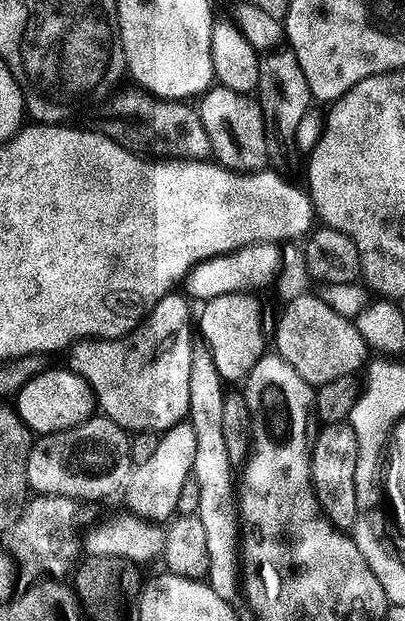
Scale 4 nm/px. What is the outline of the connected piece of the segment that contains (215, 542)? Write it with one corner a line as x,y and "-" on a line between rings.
204,342
193,345
191,358
191,394
189,395
189,414
187,422
195,430
195,462
193,463
192,480
199,482
199,506
196,515
207,530
207,554
209,555
209,575
207,582
224,600
232,601
237,592
237,535
241,532
243,517
239,511
239,488
233,485
233,468
235,461
227,454
227,441
223,438
223,402
226,389
219,370
211,358
209,348

